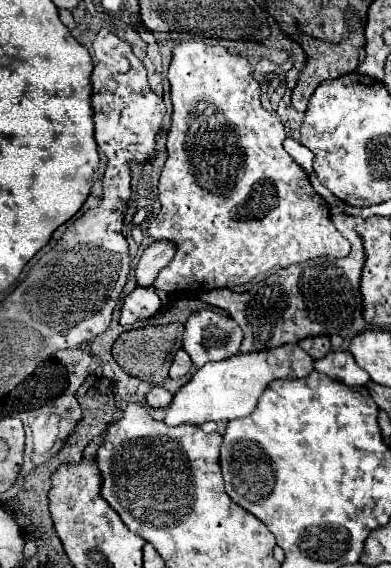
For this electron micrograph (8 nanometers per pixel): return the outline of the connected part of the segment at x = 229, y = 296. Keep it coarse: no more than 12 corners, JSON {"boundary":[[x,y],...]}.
{"boundary":[[330,209],[346,259],[308,259],[204,303],[242,327],[242,353],[368,327],[362,219]]}

